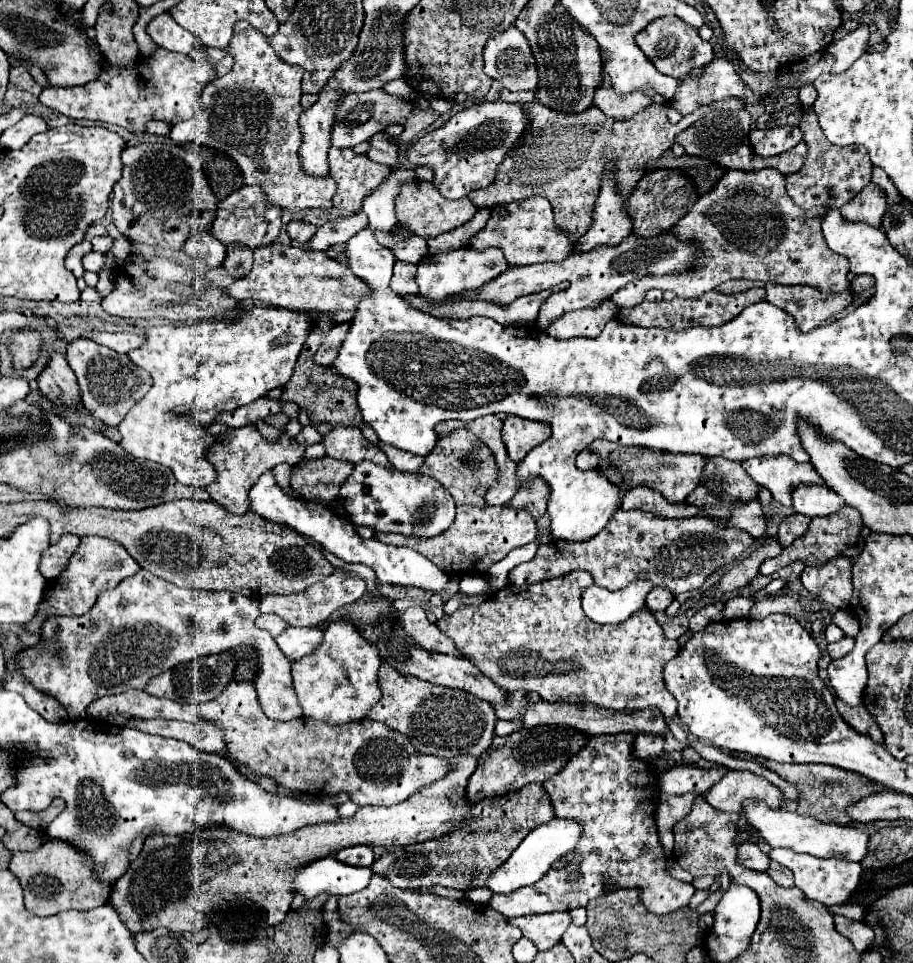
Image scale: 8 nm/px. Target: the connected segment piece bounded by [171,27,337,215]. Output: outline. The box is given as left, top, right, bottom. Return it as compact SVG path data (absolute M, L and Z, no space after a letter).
M253 27L233 35L223 51L235 59L233 69L205 87L201 111L193 119L177 123L171 129L171 139L175 143L207 145L227 153L239 165L245 185L261 187L273 207L285 211L315 209L329 215L337 185L331 177L309 179L309 175L301 175L301 163L297 163L297 147L301 145L297 119L303 113L299 103L303 95L301 67L281 63L273 55L267 37Z

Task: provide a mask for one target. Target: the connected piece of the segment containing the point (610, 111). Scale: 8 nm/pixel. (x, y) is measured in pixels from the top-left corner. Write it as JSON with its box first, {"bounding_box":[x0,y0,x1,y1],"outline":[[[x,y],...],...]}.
{"bounding_box":[595,77,651,119],"outline":[[[603,77],[603,87],[599,87],[597,95],[595,95],[595,107],[599,107],[605,115],[609,115],[613,119],[629,119],[637,111],[643,111],[647,105],[651,105],[649,97],[645,97],[643,93],[637,93],[637,91],[633,95],[627,95],[625,99],[615,95],[609,89],[609,83],[605,83],[605,77]]]}

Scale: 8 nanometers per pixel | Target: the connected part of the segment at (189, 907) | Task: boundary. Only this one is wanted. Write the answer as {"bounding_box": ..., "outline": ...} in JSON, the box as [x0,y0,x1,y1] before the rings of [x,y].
{"bounding_box":[109,755,477,933],"outline":[[[461,755],[449,761],[449,765],[443,779],[425,785],[403,803],[393,807],[359,807],[349,819],[307,825],[285,835],[251,837],[233,829],[203,829],[175,837],[147,837],[139,857],[115,883],[109,903],[133,933],[153,931],[153,927],[167,927],[175,933],[197,933],[207,923],[211,909],[235,899],[251,899],[261,905],[267,911],[267,923],[277,925],[285,919],[293,901],[289,879],[305,863],[353,845],[391,849],[423,843],[445,835],[449,827],[457,827],[471,811],[465,799],[465,783],[477,767],[477,757]]]}

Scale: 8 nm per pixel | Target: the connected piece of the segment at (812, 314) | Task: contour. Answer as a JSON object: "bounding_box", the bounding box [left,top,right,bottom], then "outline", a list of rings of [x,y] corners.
{"bounding_box":[765,283,853,333],"outline":[[[765,283],[765,291],[767,301],[789,313],[795,319],[797,329],[803,333],[831,321],[853,303],[853,293],[849,289],[843,293],[823,293],[815,287]]]}

